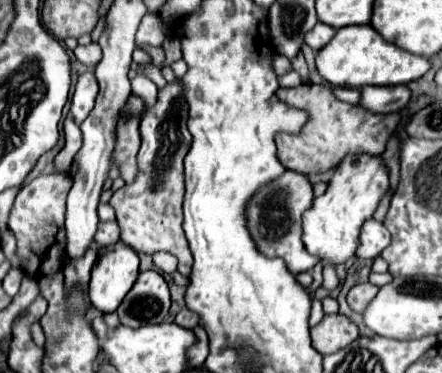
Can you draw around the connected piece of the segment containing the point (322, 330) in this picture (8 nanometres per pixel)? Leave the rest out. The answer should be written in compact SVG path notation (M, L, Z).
M324 315L324 319L310 329L312 345L322 355L330 355L340 351L358 339L358 327L344 315Z

